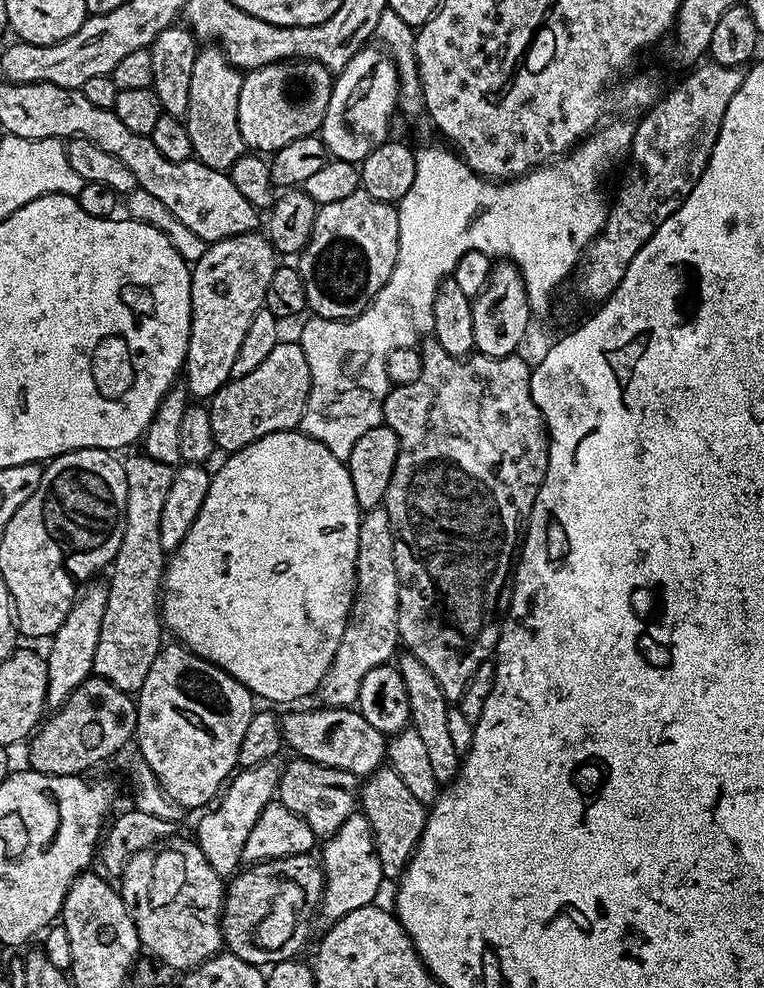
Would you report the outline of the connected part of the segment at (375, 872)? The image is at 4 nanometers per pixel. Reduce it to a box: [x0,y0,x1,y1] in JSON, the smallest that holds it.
[318,812,385,926]

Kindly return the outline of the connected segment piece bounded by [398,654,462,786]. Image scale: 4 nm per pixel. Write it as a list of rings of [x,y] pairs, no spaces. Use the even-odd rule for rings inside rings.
[[[410,654],[402,656],[399,657],[398,667],[402,674],[402,682],[406,682],[406,698],[410,702],[410,727],[418,730],[430,757],[437,785],[447,786],[460,775],[462,763],[462,753],[454,750],[454,741],[450,738],[450,722],[446,718],[450,702],[442,694],[442,686],[438,686],[434,674],[430,674],[430,670],[426,670],[426,666],[418,662],[418,658]]]

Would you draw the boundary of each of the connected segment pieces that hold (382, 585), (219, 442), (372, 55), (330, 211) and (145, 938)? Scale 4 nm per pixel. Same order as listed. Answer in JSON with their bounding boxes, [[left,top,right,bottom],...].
[[318,506,400,705],[207,342,311,454],[318,46,400,162],[298,190,398,320],[118,834,226,970]]

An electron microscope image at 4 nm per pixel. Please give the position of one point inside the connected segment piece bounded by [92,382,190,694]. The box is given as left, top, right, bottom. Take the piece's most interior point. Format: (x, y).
(129, 641)

